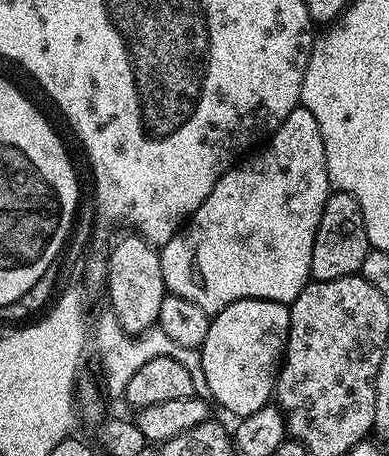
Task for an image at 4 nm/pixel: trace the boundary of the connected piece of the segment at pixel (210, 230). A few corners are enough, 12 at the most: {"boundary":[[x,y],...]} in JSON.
{"boundary":[[294,109],[160,249],[211,315],[289,305],[332,192]]}

